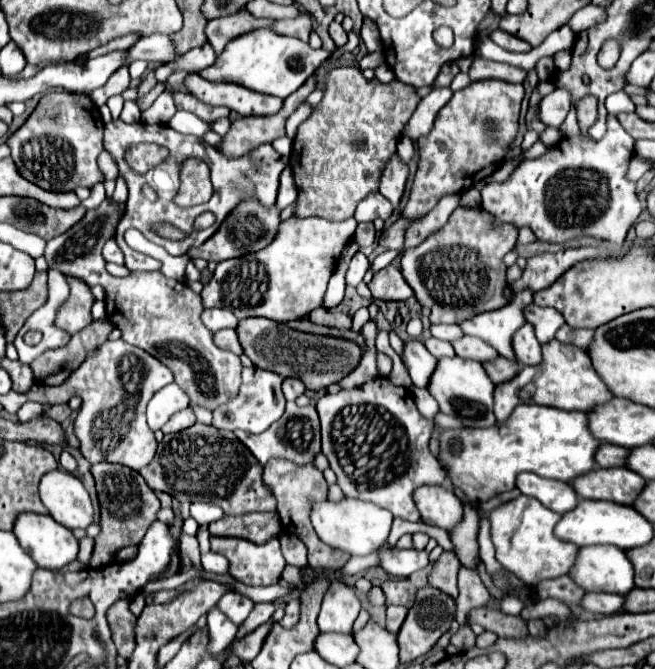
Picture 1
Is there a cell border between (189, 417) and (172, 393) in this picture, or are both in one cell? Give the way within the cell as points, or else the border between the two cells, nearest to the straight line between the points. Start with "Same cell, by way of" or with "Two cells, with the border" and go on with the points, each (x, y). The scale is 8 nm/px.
Two cells, with the border (162, 430), (164, 428), (164, 425), (169, 421), (169, 418), (171, 418), (173, 414), (176, 414), (177, 412), (180, 412), (181, 410), (190, 407)

